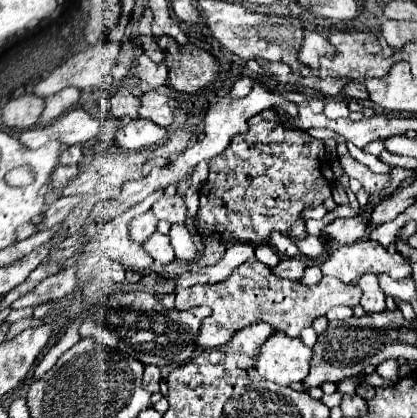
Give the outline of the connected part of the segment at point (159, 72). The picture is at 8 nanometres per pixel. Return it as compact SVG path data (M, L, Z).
M140 54L134 64L134 76L138 78L138 86L132 88L132 94L140 98L142 92L156 90L158 86L166 84L168 80L168 68L164 64L152 62L146 54Z

